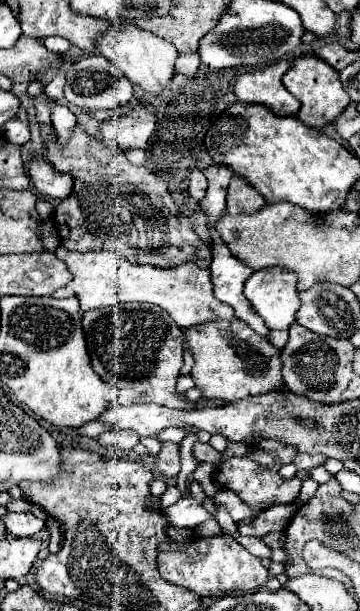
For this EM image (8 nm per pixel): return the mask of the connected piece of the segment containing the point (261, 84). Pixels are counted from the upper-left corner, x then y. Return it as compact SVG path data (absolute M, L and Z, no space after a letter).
M288 61L274 63L256 73L238 77L234 95L240 103L262 103L268 105L276 115L296 115L300 103L284 89L282 75L290 69Z

